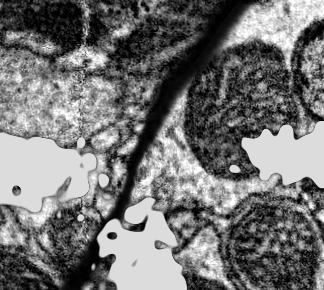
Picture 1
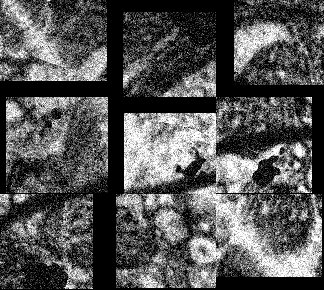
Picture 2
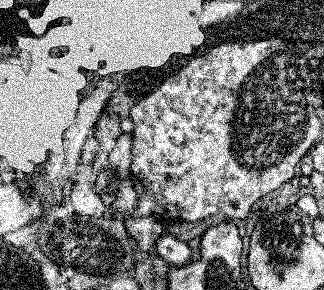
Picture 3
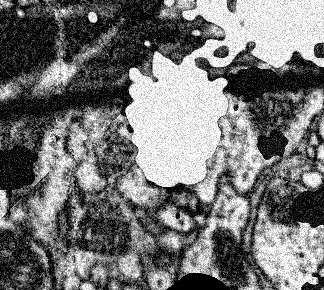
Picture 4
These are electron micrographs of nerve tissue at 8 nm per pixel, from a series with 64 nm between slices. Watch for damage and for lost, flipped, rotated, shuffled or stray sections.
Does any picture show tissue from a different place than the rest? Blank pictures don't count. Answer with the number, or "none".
none

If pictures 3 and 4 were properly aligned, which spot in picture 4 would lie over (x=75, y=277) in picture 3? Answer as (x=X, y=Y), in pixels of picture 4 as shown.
(x=83, y=260)

